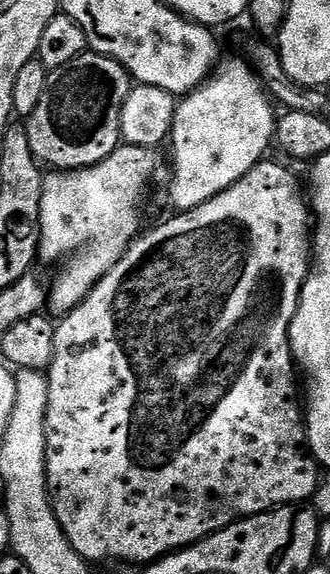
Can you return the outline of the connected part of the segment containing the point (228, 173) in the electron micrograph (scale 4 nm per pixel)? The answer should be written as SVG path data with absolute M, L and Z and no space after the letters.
M242 56L225 58L202 85L185 95L174 108L168 139L170 166L174 169L170 202L178 212L196 208L232 188L267 157L266 149L276 138L275 107L254 67Z

